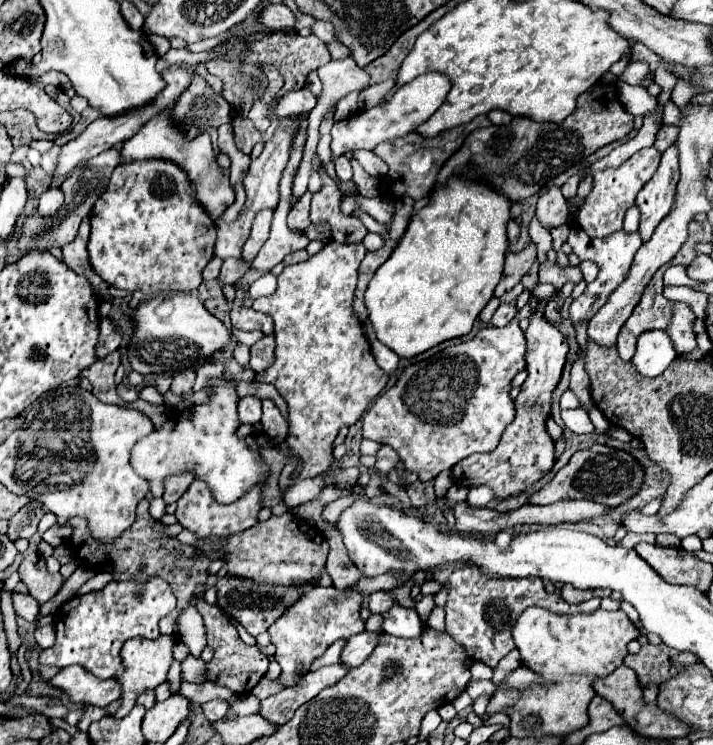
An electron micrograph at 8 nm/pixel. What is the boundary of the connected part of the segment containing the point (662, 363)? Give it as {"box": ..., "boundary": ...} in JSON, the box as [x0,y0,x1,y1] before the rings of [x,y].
{"box":[632,330,676,378],"boundary":[[[650,330],[638,338],[638,348],[632,358],[632,364],[642,376],[654,378],[668,368],[674,356],[676,352],[668,334],[662,330]]]}

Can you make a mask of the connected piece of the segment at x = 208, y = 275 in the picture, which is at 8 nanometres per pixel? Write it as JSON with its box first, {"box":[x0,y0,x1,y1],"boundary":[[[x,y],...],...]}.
{"box":[204,256,222,280],"boundary":[[[214,256],[208,264],[206,264],[206,268],[204,268],[204,280],[214,280],[214,278],[218,278],[218,274],[220,274],[220,266],[222,266],[222,258],[218,258],[218,256]]]}

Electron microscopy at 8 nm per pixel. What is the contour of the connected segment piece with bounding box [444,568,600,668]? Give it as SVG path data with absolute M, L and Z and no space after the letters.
M460 568L450 574L450 578L444 582L444 588L448 586L448 602L444 606L446 612L446 630L456 642L462 642L462 648L470 658L484 662L490 668L496 668L496 664L514 650L512 640L512 624L516 618L530 606L542 606L552 612L560 614L576 614L576 612L592 612L600 608L600 600L592 598L582 604L568 604L562 600L560 594L548 594L544 590L544 584L540 578L520 578L520 580L488 580L486 576L480 576L472 568Z

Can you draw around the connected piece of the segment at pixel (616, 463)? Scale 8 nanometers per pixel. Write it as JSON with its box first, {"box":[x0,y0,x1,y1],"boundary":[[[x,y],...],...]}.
{"box":[528,444,644,506],"boundary":[[[594,444],[590,448],[576,452],[570,458],[570,462],[562,470],[558,470],[558,474],[542,490],[534,492],[528,498],[528,504],[546,506],[560,500],[592,500],[604,506],[618,506],[640,490],[642,480],[644,480],[644,470],[628,452]]]}

